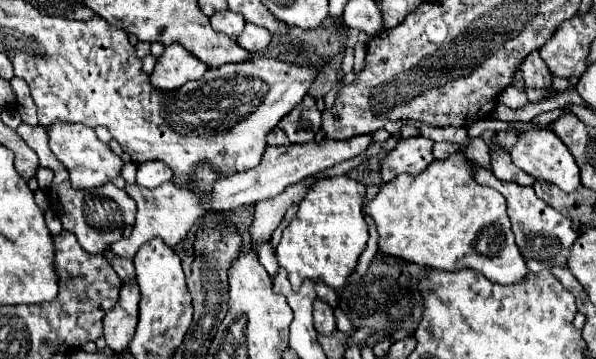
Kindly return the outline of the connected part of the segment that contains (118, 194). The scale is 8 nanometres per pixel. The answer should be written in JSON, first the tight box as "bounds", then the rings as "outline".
{"bounds":[17,124,135,254],"outline":[[[19,124],[17,128],[19,136],[37,152],[39,156],[39,164],[45,168],[51,168],[55,172],[53,184],[47,190],[47,198],[51,204],[51,210],[59,216],[63,230],[73,232],[79,240],[79,244],[83,246],[83,250],[87,250],[89,254],[99,254],[103,252],[109,244],[117,242],[123,236],[123,228],[125,226],[133,226],[135,222],[135,200],[125,192],[119,190],[115,184],[107,184],[107,186],[99,186],[95,190],[75,190],[69,182],[69,174],[67,168],[55,158],[55,154],[49,148],[49,140],[47,140],[47,130],[43,126],[31,126],[31,124]]]}

